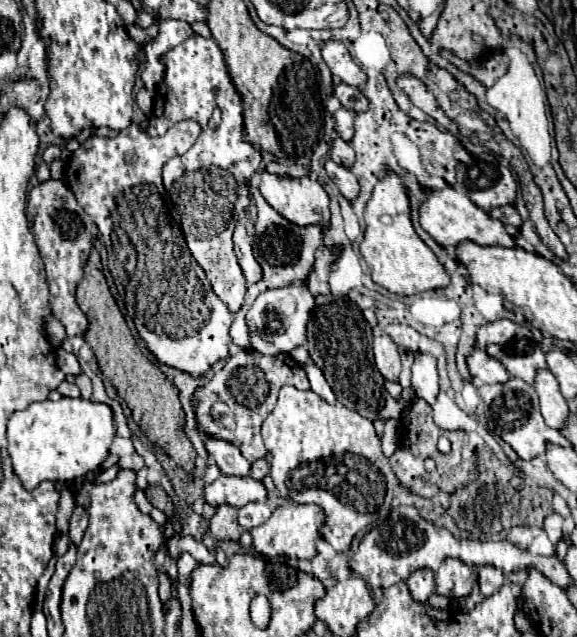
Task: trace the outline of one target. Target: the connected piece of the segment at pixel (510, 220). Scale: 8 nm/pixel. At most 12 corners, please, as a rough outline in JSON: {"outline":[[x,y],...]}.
{"outline":[[511,204],[501,206],[501,222],[509,228],[521,226],[519,212]]}

